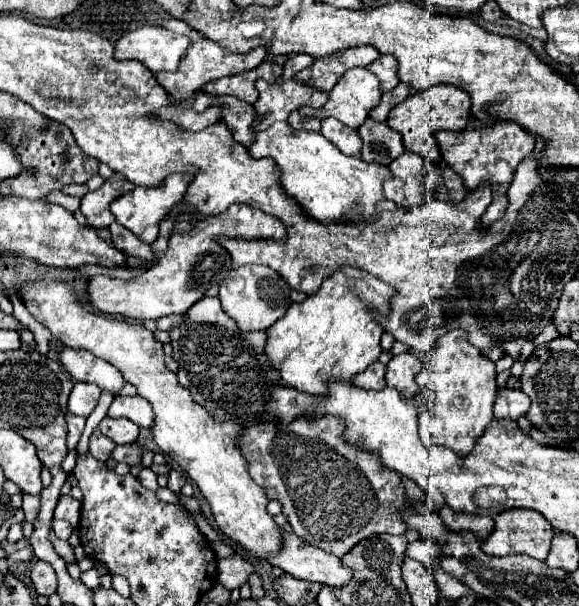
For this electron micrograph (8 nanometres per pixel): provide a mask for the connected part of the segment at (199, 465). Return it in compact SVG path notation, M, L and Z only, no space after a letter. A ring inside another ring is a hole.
M32 281L24 287L22 297L34 319L46 325L60 343L106 359L124 375L128 383L138 389L138 395L134 397L114 397L108 417L126 417L140 428L152 427L156 445L168 453L198 485L200 493L212 507L218 529L228 539L258 559L266 559L280 549L282 529L266 513L266 493L248 475L246 461L238 449L240 427L234 421L216 421L210 417L210 411L192 399L190 391L178 383L176 373L168 371L164 363L164 347L156 341L152 331L82 307L66 283Z

